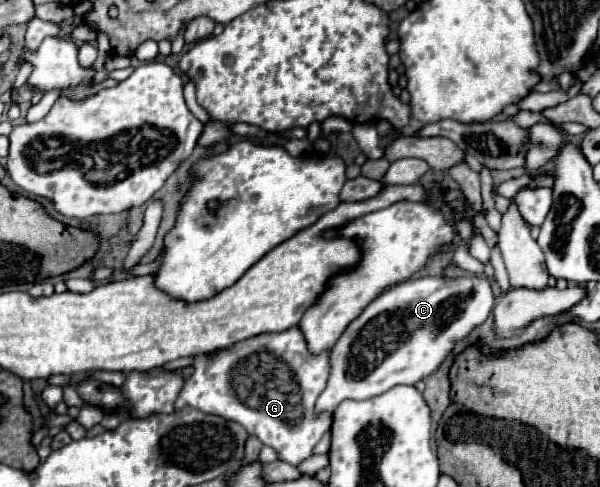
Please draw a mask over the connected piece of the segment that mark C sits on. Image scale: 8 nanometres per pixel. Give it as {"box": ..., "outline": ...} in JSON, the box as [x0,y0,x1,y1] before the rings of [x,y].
{"box":[315,277,495,413],"outline":[[[423,277],[403,281],[389,291],[381,293],[375,301],[371,301],[357,319],[349,323],[343,335],[337,339],[331,349],[329,363],[329,381],[325,391],[319,395],[315,403],[315,413],[335,413],[335,407],[345,399],[371,399],[395,385],[415,385],[417,381],[429,377],[443,359],[451,353],[457,341],[465,339],[477,325],[481,325],[495,305],[495,297],[491,293],[489,281],[485,277],[475,279],[445,279],[445,277]]]}

